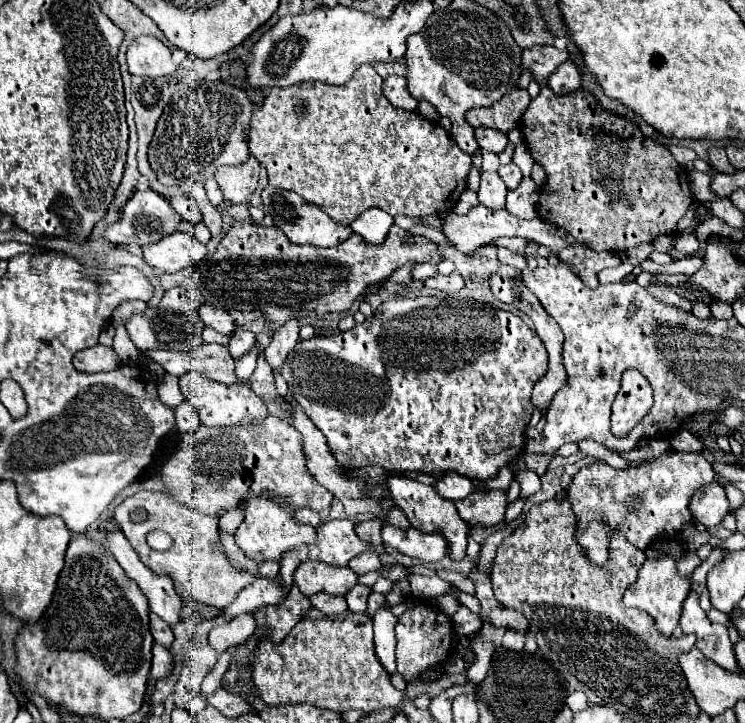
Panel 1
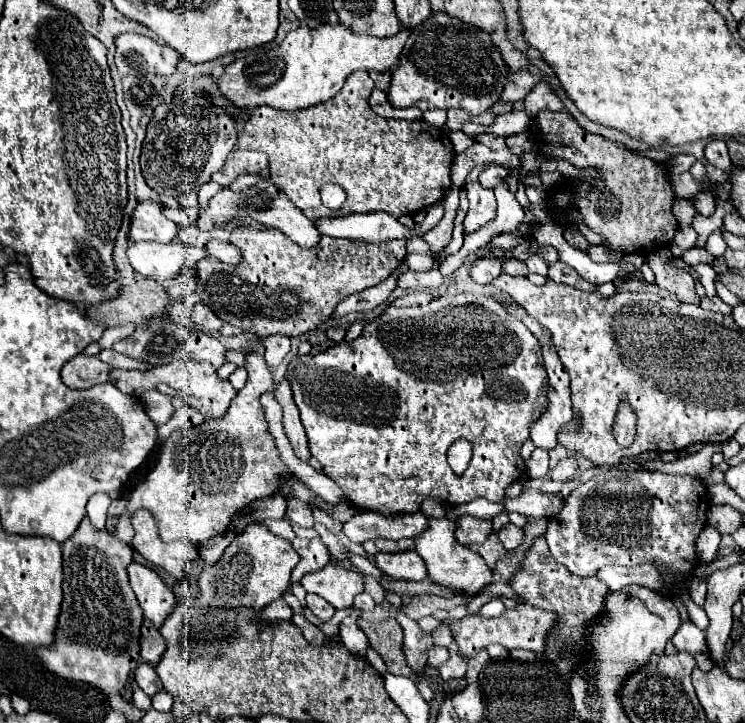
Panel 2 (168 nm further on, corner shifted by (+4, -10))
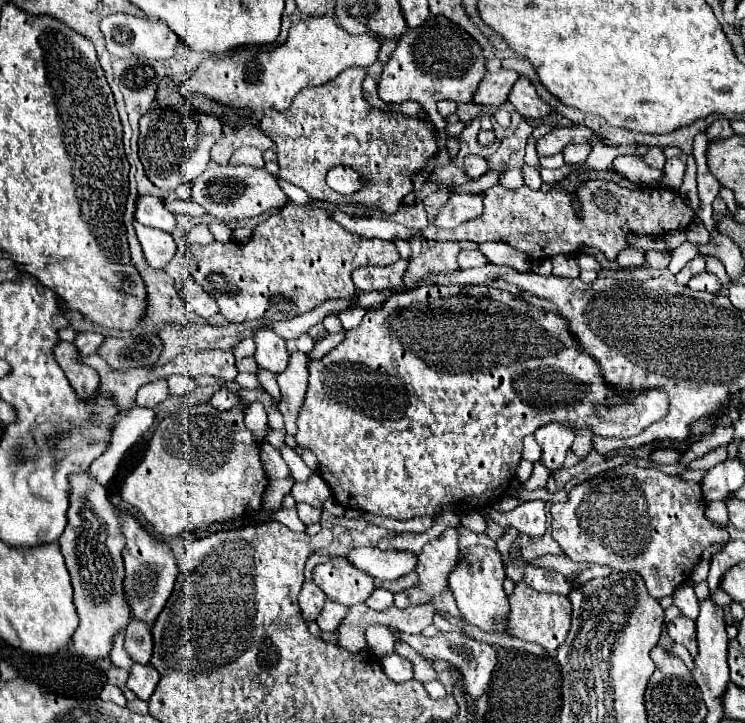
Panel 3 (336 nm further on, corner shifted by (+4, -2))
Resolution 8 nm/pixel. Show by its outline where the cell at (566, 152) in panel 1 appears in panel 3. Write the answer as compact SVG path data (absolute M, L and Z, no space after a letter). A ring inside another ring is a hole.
M587 180L583 188L577 188L579 214L573 208L573 194L565 188L531 190L517 188L509 190L501 184L485 190L483 214L467 220L453 230L441 230L435 226L427 228L429 240L471 240L471 242L505 242L527 254L529 260L541 260L549 254L567 254L579 250L581 246L599 248L605 258L617 258L617 254L627 244L627 234L635 232L639 236L661 236L671 230L685 230L695 218L693 208L669 188L653 188L645 192L631 192L619 184L605 180Z

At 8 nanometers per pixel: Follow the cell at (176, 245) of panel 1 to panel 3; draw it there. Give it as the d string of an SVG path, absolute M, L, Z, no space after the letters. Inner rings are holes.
M135 222L135 230L145 258L153 268L163 268L175 256L175 240L169 232L149 228L139 222Z

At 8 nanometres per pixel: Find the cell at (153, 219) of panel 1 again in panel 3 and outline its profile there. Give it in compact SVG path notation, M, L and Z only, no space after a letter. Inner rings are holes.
M141 196L137 200L135 218L151 228L161 228L165 232L173 232L175 216L163 206L163 202L155 196Z

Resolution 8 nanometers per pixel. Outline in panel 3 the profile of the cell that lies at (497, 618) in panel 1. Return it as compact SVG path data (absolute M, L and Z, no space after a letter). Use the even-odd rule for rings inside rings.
M517 582L513 594L509 596L509 604L511 604L509 622L513 622L515 638L535 642L543 646L547 652L555 652L561 646L561 642L565 642L571 626L571 614L573 614L573 606L567 596L537 592L525 582Z

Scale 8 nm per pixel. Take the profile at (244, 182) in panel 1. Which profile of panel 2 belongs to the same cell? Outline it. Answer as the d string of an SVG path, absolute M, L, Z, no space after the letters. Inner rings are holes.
M237 148L227 158L223 170L217 172L217 174L213 174L211 180L217 182L217 184L221 184L223 188L229 188L239 176L243 176L243 174L257 174L263 168L267 168L265 154L261 154L261 152L249 152L249 150L239 150Z

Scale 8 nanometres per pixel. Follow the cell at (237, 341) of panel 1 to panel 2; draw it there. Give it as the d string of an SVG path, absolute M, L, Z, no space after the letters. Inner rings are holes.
M249 348L241 354L245 358L245 370L249 372L245 390L237 392L229 414L225 414L225 418L219 422L205 422L201 426L177 430L161 444L157 466L133 490L125 514L119 518L117 530L113 532L117 540L121 538L121 542L129 542L133 538L129 512L145 508L155 514L161 540L189 540L201 544L217 534L223 534L231 518L245 504L273 496L283 496L287 500L287 520L303 528L313 526L311 506L307 502L295 500L291 494L281 494L281 486L287 482L289 468L279 456L275 438L269 432L269 422L265 420L265 410L259 402L261 394L277 390L273 372L255 348Z

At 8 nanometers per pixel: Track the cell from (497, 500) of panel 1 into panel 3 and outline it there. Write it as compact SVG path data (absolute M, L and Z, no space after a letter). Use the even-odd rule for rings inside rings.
M449 528L439 538L425 544L423 552L417 558L417 568L415 568L419 584L415 588L409 588L409 590L403 590L403 592L395 594L395 606L397 608L407 608L407 606L415 606L415 604L425 604L433 596L445 592L449 588L449 574L453 572L455 566L457 566L457 530Z

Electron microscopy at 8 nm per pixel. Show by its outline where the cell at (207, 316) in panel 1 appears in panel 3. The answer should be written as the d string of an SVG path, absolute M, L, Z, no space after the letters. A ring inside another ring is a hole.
M191 278L191 282L185 280L185 286L181 290L181 296L183 296L185 306L191 312L195 312L197 316L201 316L201 318L209 318L209 316L213 316L213 314L219 312L217 302L213 300L213 296L207 294L193 278Z

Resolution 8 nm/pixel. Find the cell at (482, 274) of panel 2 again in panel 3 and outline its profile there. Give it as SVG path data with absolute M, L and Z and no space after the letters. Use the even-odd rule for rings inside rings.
M461 250L457 256L459 268L475 268L475 266L485 266L487 260L481 256L479 250Z

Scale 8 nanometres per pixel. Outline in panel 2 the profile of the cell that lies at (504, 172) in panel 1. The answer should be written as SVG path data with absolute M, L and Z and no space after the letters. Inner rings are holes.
M491 166L491 168L487 168L487 170L481 172L479 182L485 188L495 188L495 186L499 186L507 178L507 174L509 174L507 168L503 168L503 166Z

